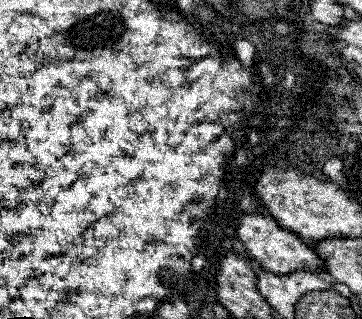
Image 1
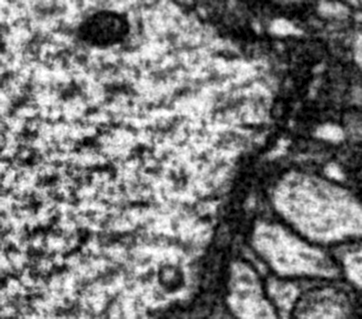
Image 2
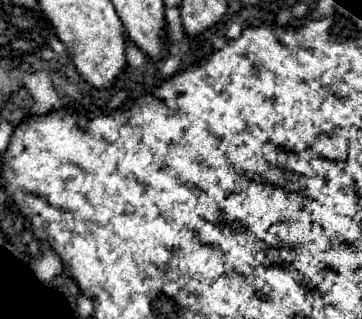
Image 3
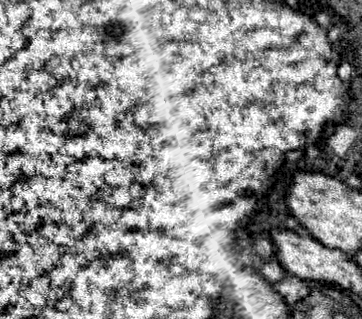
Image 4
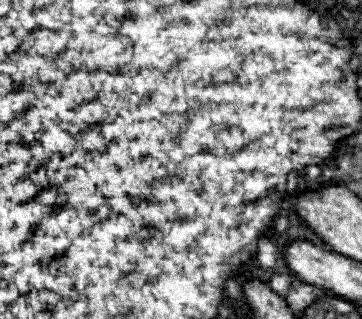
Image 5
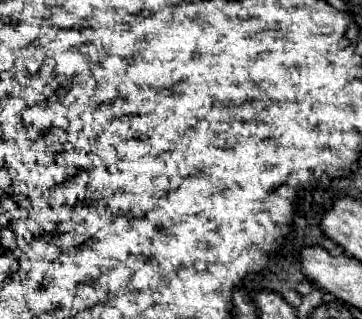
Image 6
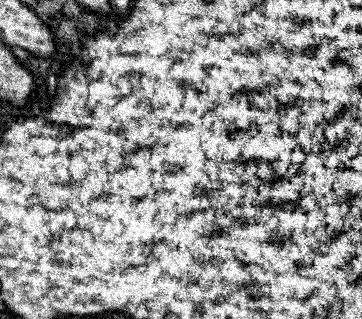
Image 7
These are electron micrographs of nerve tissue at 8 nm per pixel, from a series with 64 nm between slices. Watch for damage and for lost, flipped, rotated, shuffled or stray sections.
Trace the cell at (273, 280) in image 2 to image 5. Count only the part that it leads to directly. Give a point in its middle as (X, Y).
(300, 300)

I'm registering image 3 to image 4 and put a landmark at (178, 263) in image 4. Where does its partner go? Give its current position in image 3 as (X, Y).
(242, 82)

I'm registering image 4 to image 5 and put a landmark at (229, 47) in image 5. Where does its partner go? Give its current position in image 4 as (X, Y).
(227, 42)

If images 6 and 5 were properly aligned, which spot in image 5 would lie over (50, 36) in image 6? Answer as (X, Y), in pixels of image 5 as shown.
(50, 36)

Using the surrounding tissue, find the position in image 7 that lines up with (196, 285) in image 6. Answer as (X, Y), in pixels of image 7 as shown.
(174, 33)

